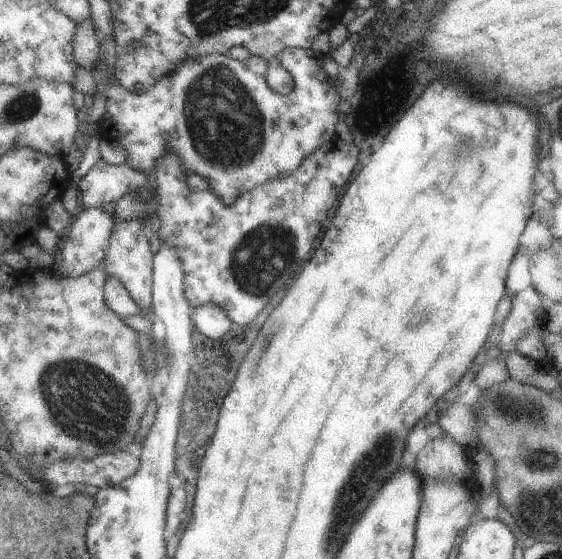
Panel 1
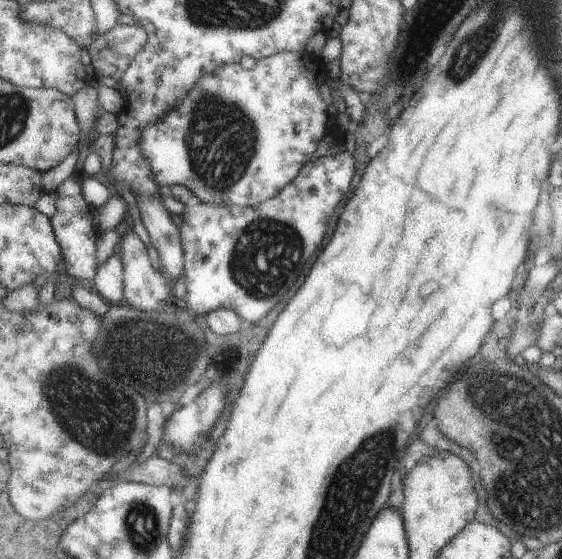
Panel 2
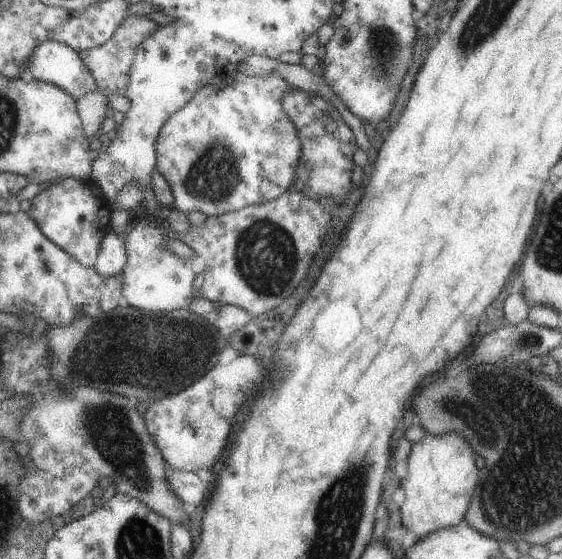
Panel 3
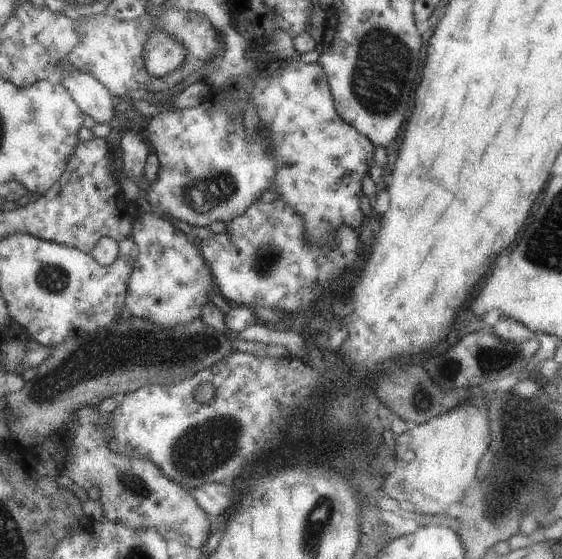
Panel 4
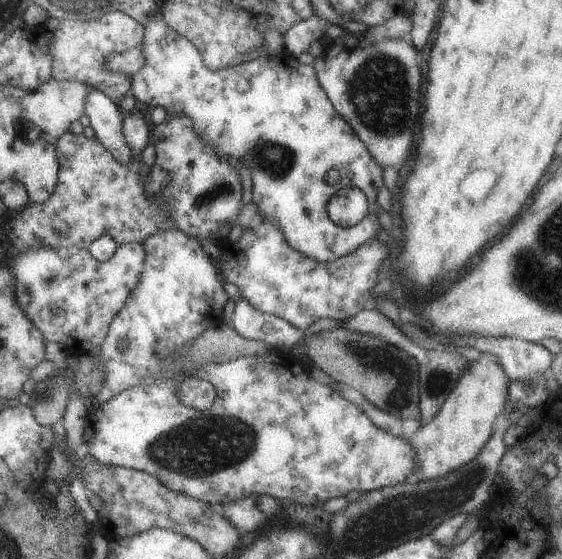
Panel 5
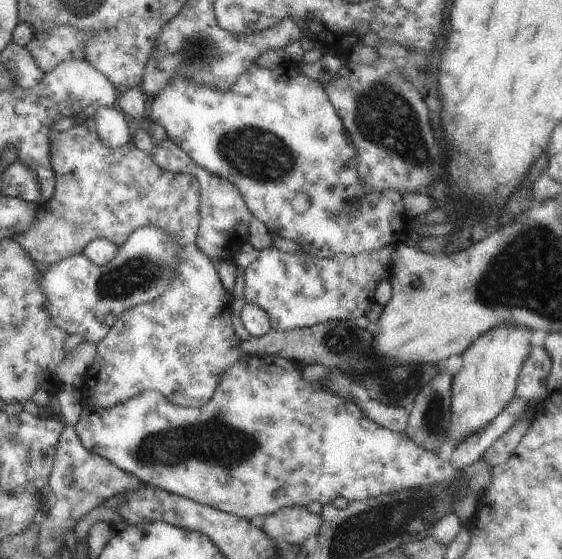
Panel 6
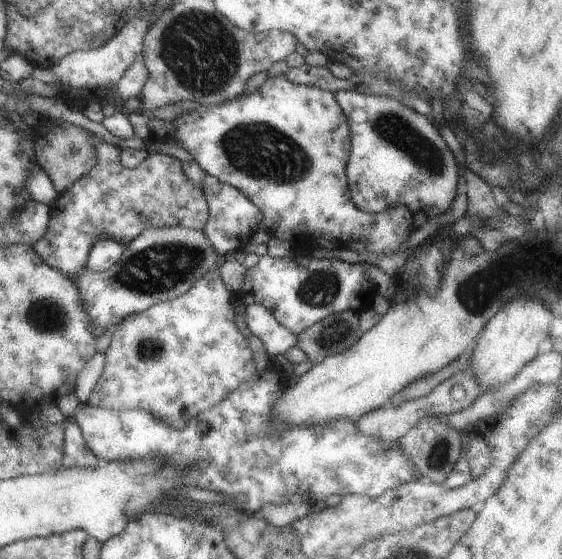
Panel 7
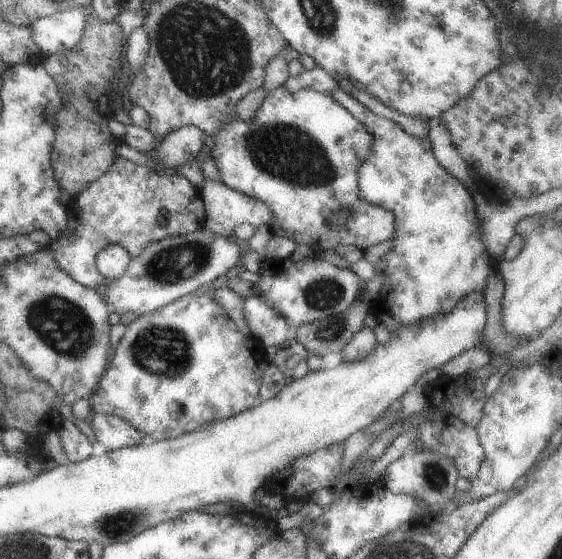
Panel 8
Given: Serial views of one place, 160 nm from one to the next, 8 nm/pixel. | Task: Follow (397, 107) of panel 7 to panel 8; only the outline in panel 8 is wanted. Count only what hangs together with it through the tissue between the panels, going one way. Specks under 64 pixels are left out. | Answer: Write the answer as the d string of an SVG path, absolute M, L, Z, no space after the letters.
M339 87L327 94L361 122L373 138L368 157L357 169L359 196L370 205L389 210L395 218L395 232L390 239L393 246L373 265L374 271L381 270L384 276L377 296L371 300L368 314L378 324L382 324L388 332L395 334L397 330L407 328L411 324L417 325L421 320L429 320L437 314L451 312L471 292L483 292L485 276L491 274L491 266L497 267L499 260L494 261L483 246L483 238L475 218L471 189L466 189L459 180L447 174L439 166L434 159L427 137L415 138L407 134L399 124L373 114Z

